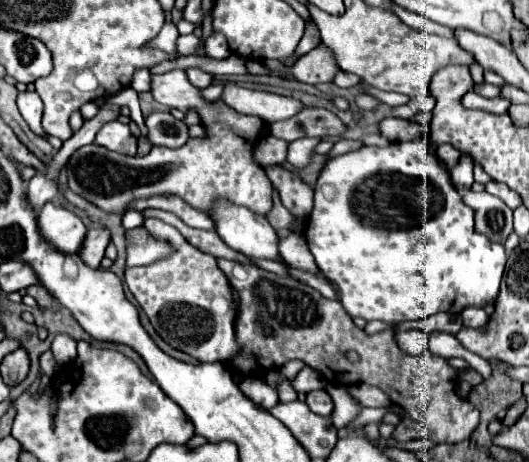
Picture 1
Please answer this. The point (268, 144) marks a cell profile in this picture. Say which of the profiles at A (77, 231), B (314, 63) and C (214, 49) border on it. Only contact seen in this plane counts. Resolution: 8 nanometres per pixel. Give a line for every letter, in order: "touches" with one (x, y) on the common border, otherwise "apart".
A: apart
B: apart
C: apart

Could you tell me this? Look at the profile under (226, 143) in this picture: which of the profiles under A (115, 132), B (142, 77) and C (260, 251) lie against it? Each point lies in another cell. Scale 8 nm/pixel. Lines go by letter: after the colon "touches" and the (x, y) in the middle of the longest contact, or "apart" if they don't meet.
A: touches (114, 150)
B: touches (151, 82)
C: touches (236, 205)

